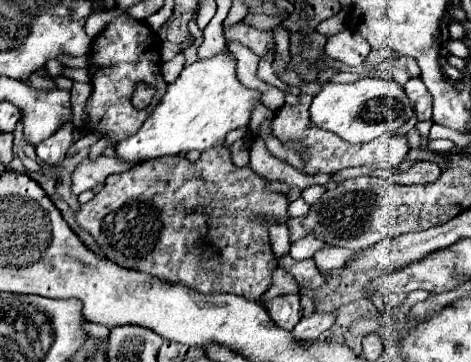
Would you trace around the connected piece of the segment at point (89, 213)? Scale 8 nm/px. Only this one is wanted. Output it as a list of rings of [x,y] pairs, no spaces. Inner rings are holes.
[[[220,144],[220,148],[208,148],[196,162],[190,162],[186,156],[164,156],[160,160],[142,162],[128,172],[108,176],[104,188],[90,202],[80,206],[76,222],[82,230],[94,236],[104,256],[118,266],[146,272],[166,282],[184,284],[204,294],[232,292],[260,302],[260,296],[268,290],[272,272],[278,264],[272,254],[266,226],[252,222],[252,218],[272,216],[286,222],[290,204],[284,200],[284,194],[268,190],[266,184],[266,178],[256,174],[250,166],[236,168],[232,164],[230,146]],[[154,210],[158,210],[162,228],[156,228]]]

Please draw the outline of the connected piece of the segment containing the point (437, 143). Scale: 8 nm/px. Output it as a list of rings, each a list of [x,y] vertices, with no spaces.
[[[428,140],[426,150],[430,152],[450,152],[454,148],[454,142],[450,140]]]

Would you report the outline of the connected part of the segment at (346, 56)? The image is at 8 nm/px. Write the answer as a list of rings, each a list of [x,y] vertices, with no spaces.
[[[346,28],[326,42],[326,54],[350,68],[358,68],[370,54],[370,44],[352,28]]]

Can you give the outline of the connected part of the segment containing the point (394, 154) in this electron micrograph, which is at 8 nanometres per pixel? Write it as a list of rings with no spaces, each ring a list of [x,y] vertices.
[[[392,134],[392,140],[390,140],[390,144],[388,144],[388,148],[386,148],[384,154],[388,154],[388,164],[390,166],[398,166],[406,158],[406,154],[408,154],[406,136]]]

